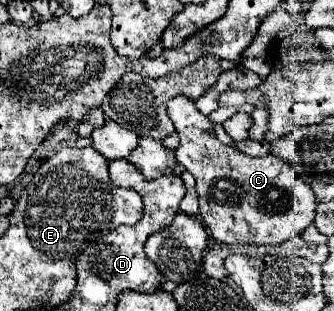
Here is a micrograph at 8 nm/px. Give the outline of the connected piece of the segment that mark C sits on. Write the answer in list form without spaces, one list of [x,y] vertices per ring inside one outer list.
[[[183,95],[173,97],[167,103],[167,111],[181,139],[175,151],[177,163],[195,177],[199,215],[205,229],[219,245],[275,245],[303,233],[303,229],[313,223],[317,207],[313,191],[287,163],[275,155],[249,157],[223,145],[217,139],[209,117],[201,115],[195,103]]]

